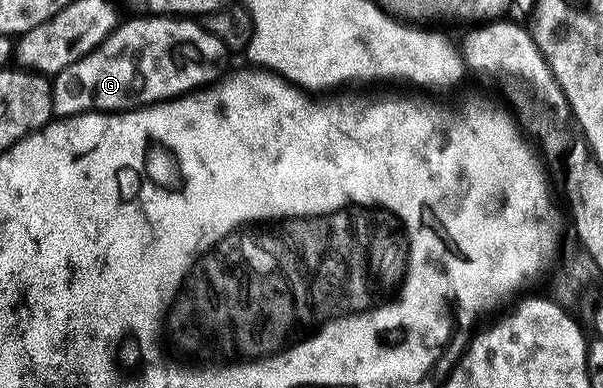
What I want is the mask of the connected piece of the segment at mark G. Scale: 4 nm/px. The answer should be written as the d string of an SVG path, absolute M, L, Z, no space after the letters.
M131 17L128 23L120 22L115 30L103 40L99 46L94 47L88 55L82 55L73 65L69 65L58 75L54 76L51 84L51 109L56 116L66 117L69 115L81 115L88 111L102 111L104 113L118 113L121 111L134 111L140 107L146 107L153 103L161 103L169 99L186 95L196 89L202 89L218 80L221 72L219 66L223 63L225 48L213 33L209 33L198 21L191 17Z

